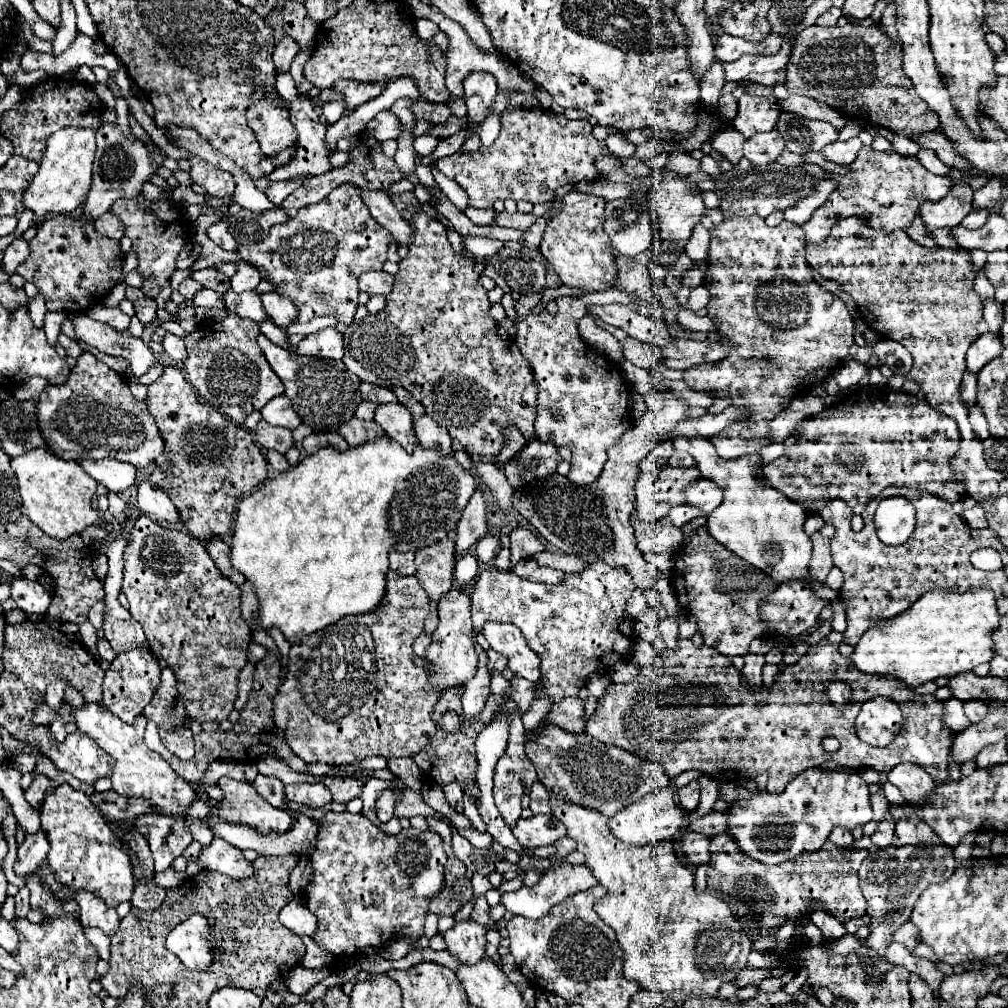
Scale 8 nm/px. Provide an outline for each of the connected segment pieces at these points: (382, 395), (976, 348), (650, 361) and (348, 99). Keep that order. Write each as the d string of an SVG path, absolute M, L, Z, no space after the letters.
M362 382L360 392L362 392L362 398L364 398L364 400L376 402L376 404L394 404L394 402L396 402L392 390L388 390L388 388L380 388L380 386L374 386L374 384L366 384L366 382Z
M986 332L982 334L968 350L966 354L966 370L972 374L978 374L992 358L996 358L1002 352L1002 342L998 336Z
M626 338L620 342L622 350L624 350L624 358L644 370L650 370L658 364L658 350L650 344L640 344L636 338Z
M340 80L336 84L336 90L344 94L346 108L356 108L362 102L368 102L376 98L386 88L386 82L356 82L356 80Z

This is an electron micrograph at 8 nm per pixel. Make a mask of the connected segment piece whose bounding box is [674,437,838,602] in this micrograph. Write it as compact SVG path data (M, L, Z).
M704 437L676 438L674 448L690 452L696 460L702 478L714 480L724 492L724 502L708 516L706 522L708 532L722 546L726 546L738 558L750 562L754 568L768 574L768 578L774 584L804 580L814 588L818 598L828 602L838 598L834 590L816 582L816 578L810 576L812 540L804 532L806 510L800 504L786 498L776 488L762 484L754 478L758 454L750 454L746 458L736 458L736 460L722 460L718 458L718 454L714 454L714 446L710 446L710 440Z

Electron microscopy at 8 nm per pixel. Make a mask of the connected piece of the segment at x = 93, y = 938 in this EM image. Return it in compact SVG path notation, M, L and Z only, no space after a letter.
M84 928L84 934L86 934L88 942L96 948L98 956L102 960L108 960L108 956L110 956L110 938L100 928Z

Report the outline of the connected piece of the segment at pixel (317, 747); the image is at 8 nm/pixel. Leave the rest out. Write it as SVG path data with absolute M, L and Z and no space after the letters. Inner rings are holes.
M388 570L386 574L386 594L382 598L382 604L378 604L374 610L370 610L368 614L350 614L342 620L338 620L334 626L326 626L326 630L318 630L318 634L310 634L310 638L306 638L306 642L302 642L302 646L292 646L290 648L290 660L288 660L288 676L282 682L282 686L278 688L278 694L274 696L274 724L284 728L288 734L288 746L304 760L304 762L324 762L324 764L352 764L358 762L366 756L384 756L384 758L398 758L398 756L412 756L418 750L422 750L422 746L426 746L426 742L430 742L430 738L436 732L436 726L430 718L434 704L440 698L440 692L426 692L428 686L428 674L426 670L414 666L412 656L412 644L416 640L416 636L424 630L424 618L430 610L430 600L426 590L422 588L422 584L418 582L416 576L402 576L398 572Z

